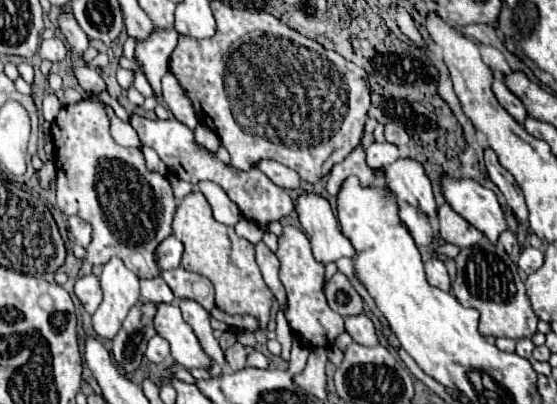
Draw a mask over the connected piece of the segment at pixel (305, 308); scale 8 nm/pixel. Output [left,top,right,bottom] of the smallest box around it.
[275,226,343,348]

